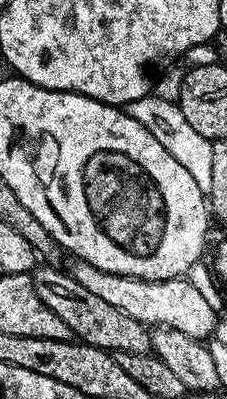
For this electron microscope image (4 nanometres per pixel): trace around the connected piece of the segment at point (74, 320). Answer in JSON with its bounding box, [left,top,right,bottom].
[33,263,151,353]

